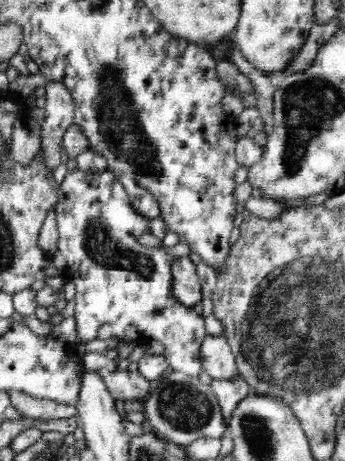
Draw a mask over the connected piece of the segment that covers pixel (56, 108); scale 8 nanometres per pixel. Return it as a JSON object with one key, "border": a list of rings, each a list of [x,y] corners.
{"border":[[[61,82],[45,84],[45,117],[41,126],[40,148],[42,158],[49,170],[60,166],[62,138],[68,126],[74,123],[74,103],[70,91]]]}

